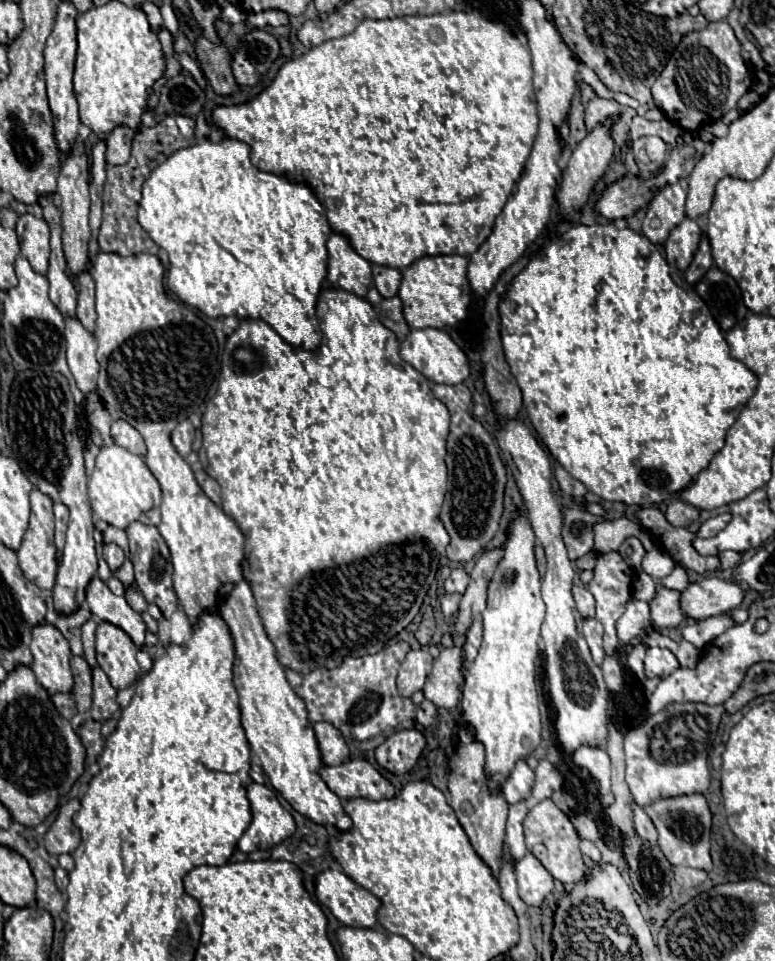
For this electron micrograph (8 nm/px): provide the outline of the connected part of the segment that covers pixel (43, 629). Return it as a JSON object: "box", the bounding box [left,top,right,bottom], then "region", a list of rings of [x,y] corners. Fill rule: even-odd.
{"box":[31,622,73,694],"region":[[[49,622],[37,624],[31,630],[31,634],[33,634],[31,670],[35,672],[39,684],[49,694],[69,692],[73,686],[73,674],[71,674],[71,666],[69,666],[69,658],[71,658],[69,642]]]}

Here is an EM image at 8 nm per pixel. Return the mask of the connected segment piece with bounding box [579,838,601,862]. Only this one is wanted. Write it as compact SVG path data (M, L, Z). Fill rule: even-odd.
M579 838L579 848L581 848L581 852L583 852L587 858L591 858L593 862L599 862L599 860L601 860L601 854L599 854L599 850L595 848L593 842L589 842L589 840L585 840L585 838Z

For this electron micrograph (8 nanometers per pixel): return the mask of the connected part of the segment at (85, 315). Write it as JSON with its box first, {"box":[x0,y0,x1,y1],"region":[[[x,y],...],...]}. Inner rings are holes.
{"box":[77,272,95,334],"region":[[[81,272],[77,278],[79,302],[77,302],[77,320],[93,334],[95,332],[95,284],[89,272]]]}

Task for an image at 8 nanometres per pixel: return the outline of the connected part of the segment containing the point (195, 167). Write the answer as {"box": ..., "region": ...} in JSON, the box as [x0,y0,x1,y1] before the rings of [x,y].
{"box":[137,138,331,350],"region":[[[223,138],[221,142],[211,142],[205,140],[203,144],[197,146],[189,146],[183,150],[177,150],[173,156],[169,156],[161,166],[157,166],[151,176],[145,180],[142,186],[141,204],[137,210],[137,221],[141,224],[141,228],[151,236],[151,240],[167,250],[169,254],[169,268],[167,268],[167,286],[169,290],[183,300],[185,304],[201,310],[205,316],[209,318],[225,318],[225,316],[237,316],[239,320],[245,318],[255,318],[255,320],[263,320],[267,322],[285,342],[289,342],[291,346],[303,348],[303,350],[317,350],[319,342],[321,342],[321,328],[319,328],[319,320],[315,318],[315,306],[317,306],[317,296],[321,292],[321,284],[327,276],[327,240],[331,236],[331,228],[325,216],[323,206],[317,202],[313,190],[307,184],[299,184],[299,182],[289,182],[283,176],[277,174],[267,174],[257,170],[251,162],[249,162],[249,146],[245,142],[239,140],[231,140],[231,138]]]}

